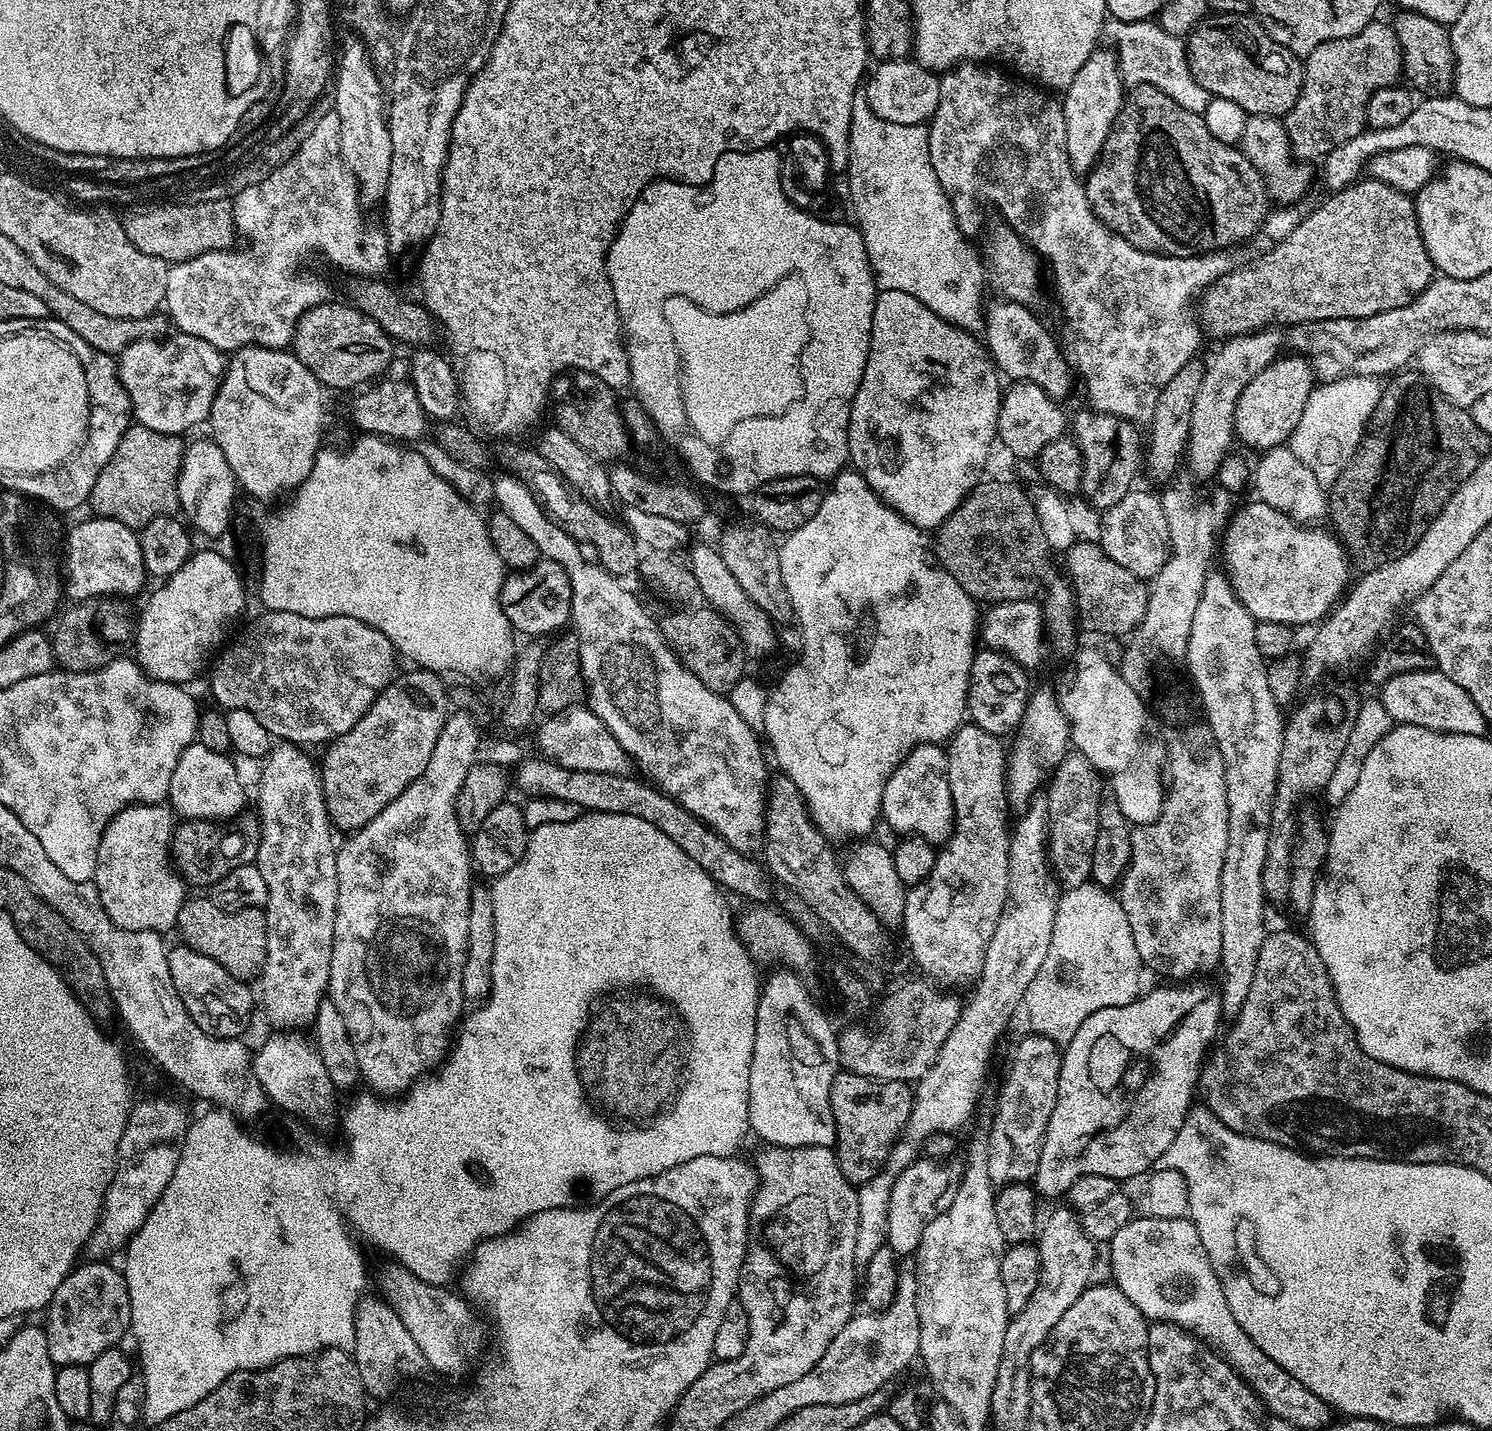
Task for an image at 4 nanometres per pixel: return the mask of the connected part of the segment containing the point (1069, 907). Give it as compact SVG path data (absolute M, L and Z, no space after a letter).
M1085 882L1077 888L1067 889L1057 902L1049 949L1046 950L1042 966L1038 967L1038 972L1034 975L1036 996L1025 990L1022 1008L1023 1011L1028 1011L1031 1031L1048 1036L1060 1046L1067 1045L1090 1013L1137 999L1136 987L1140 984L1140 970L1142 971L1142 963L1138 949L1134 944L1128 916L1119 899L1107 887L1101 887L1095 882Z

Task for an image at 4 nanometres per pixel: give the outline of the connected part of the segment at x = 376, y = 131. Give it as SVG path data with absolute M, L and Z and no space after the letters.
M356 34L341 37L342 56L334 76L332 106L339 118L340 156L344 165L352 171L356 179L361 199L381 203L388 189L390 162L393 147L390 145L390 134L386 115L386 102L382 98L381 75L373 64L369 47Z

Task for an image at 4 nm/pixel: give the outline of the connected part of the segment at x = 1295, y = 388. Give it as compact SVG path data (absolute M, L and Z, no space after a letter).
M1300 356L1277 358L1249 382L1236 403L1235 431L1237 441L1252 448L1279 448L1288 435L1300 427L1300 419L1309 400L1313 399L1312 368Z

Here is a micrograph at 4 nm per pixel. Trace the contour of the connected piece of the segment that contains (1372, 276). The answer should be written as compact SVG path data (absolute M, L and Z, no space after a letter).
M1360 178L1355 183L1349 183L1348 187L1337 191L1332 198L1333 200L1312 221L1308 224L1306 222L1290 238L1284 240L1279 246L1274 247L1276 249L1273 252L1268 252L1261 260L1254 261L1252 268L1240 268L1237 272L1232 273L1229 271L1223 277L1218 326L1225 333L1225 337L1246 335L1250 332L1257 332L1260 329L1267 329L1269 326L1279 325L1279 320L1297 321L1301 326L1304 326L1315 320L1369 318L1371 315L1411 302L1414 296L1419 295L1427 287L1429 281L1434 276L1434 269L1432 260L1428 257L1424 239L1420 236L1420 227L1416 221L1416 206L1413 197L1409 193L1401 192L1399 188L1391 188L1388 184L1383 184L1371 178Z

